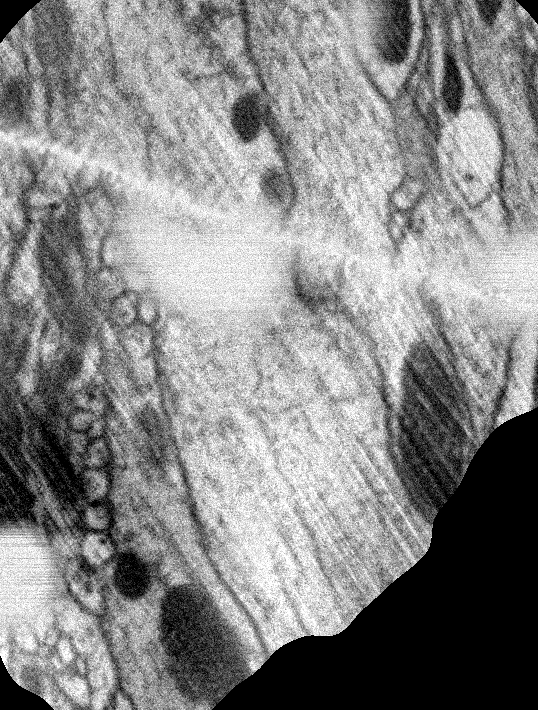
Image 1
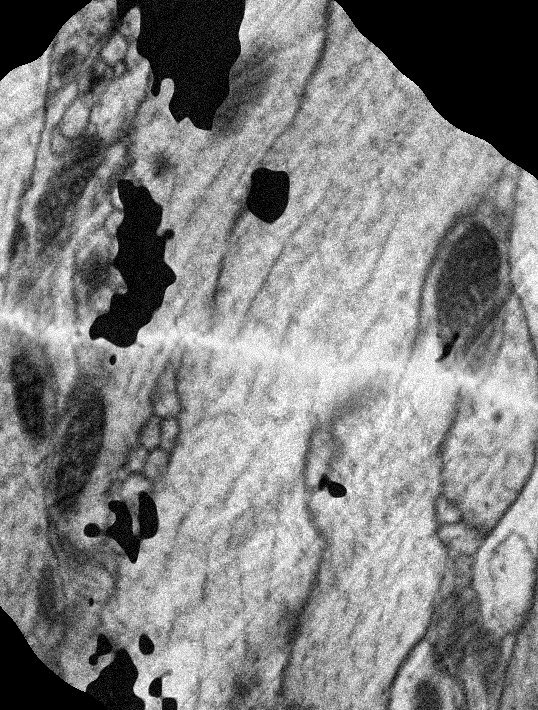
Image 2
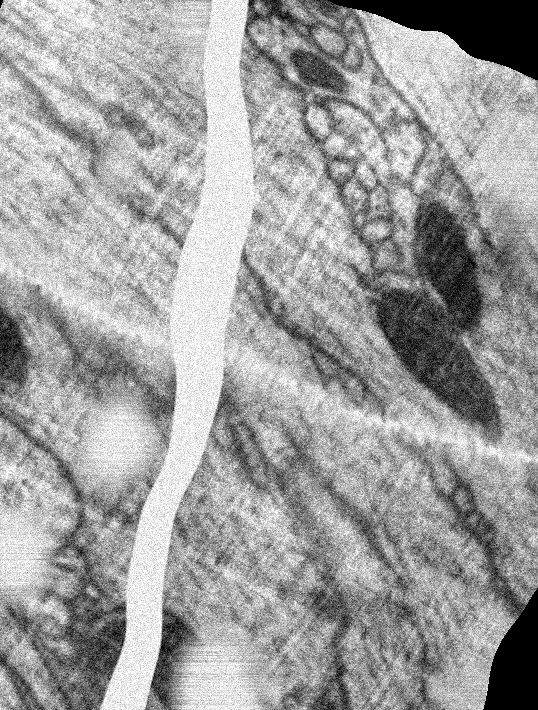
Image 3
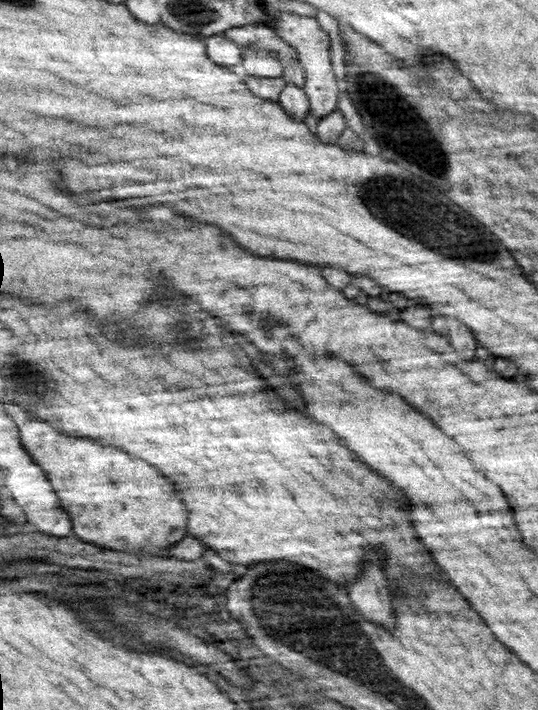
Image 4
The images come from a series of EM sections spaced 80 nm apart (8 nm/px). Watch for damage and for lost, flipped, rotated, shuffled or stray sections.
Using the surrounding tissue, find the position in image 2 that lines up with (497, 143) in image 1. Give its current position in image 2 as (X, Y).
(534, 593)

